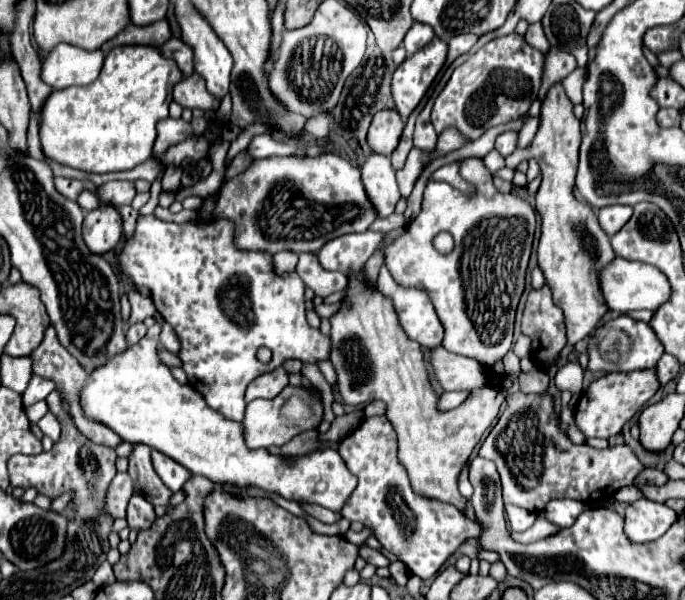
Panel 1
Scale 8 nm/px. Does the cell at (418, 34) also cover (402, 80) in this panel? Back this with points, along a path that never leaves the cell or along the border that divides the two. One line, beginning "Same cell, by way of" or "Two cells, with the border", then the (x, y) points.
Two cells, with the border (408, 56), (414, 55), (423, 47), (426, 47), (436, 36)

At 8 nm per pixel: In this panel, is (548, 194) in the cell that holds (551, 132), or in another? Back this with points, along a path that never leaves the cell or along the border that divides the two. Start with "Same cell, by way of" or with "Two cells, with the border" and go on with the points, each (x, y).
Same cell, by way of (551, 157), (558, 172), (551, 195)

